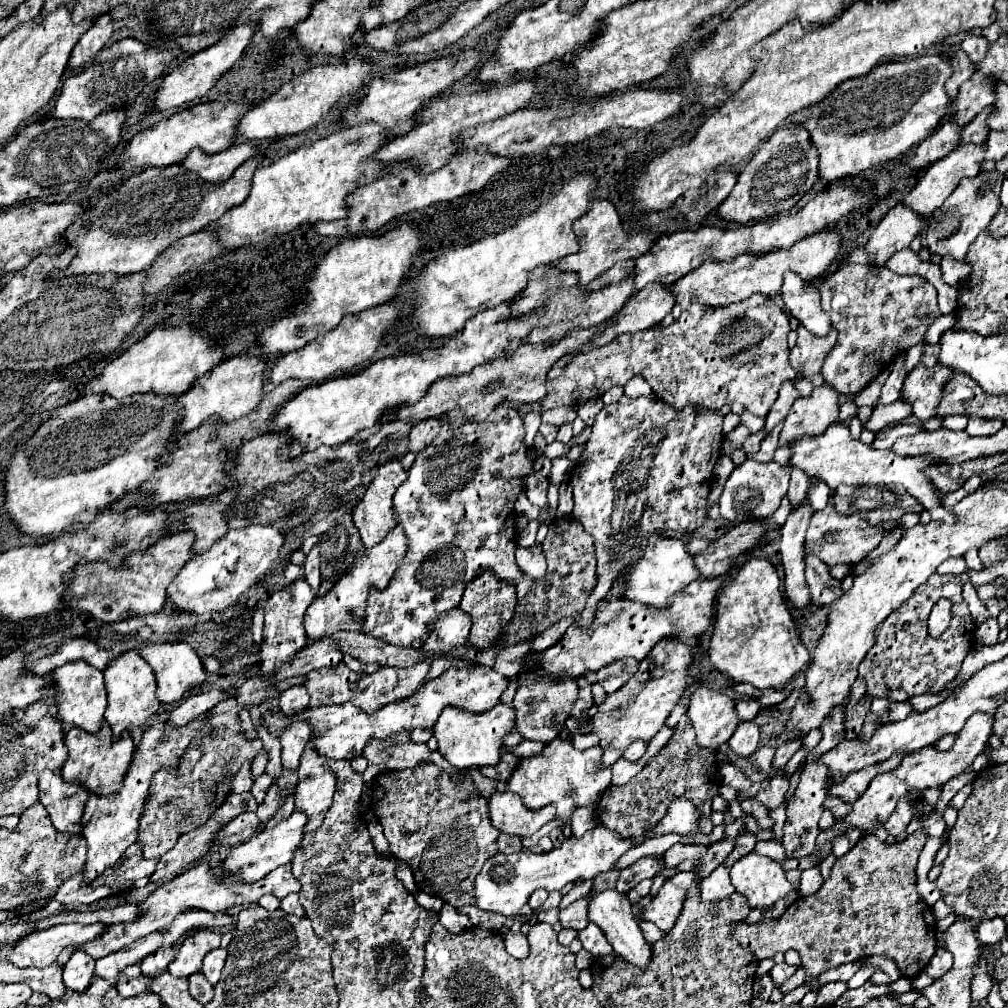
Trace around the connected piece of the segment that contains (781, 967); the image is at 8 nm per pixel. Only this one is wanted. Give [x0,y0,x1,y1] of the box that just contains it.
[769,963,797,987]

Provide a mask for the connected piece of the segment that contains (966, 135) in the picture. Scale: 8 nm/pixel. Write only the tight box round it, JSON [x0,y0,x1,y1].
[961,107,993,145]

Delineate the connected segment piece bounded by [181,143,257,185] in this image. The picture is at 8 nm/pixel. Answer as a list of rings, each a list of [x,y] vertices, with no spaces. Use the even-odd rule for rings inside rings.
[[[237,143],[219,155],[207,155],[205,151],[191,149],[189,155],[181,161],[181,167],[197,173],[207,183],[219,185],[225,183],[241,163],[255,155],[257,149],[253,149],[249,143]]]

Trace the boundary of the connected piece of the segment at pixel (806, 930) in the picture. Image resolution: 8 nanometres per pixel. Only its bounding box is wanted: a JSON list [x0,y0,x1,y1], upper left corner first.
[731,831,937,985]

